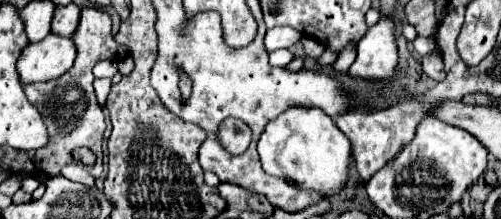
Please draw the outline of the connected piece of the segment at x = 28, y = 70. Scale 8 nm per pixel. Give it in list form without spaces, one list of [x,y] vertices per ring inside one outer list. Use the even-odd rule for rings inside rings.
[[[47,34],[39,42],[29,42],[17,60],[17,72],[23,84],[47,82],[65,74],[75,62],[77,48],[71,38]]]

